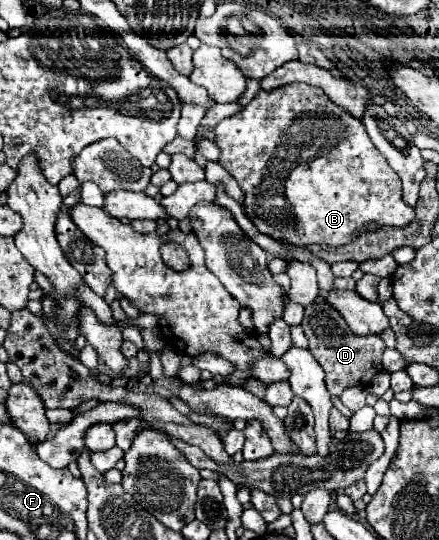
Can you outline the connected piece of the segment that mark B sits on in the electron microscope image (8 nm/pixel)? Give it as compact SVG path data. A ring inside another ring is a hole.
M297 83L273 91L259 91L239 113L221 119L213 133L213 141L221 149L221 167L235 177L245 193L245 213L261 233L277 241L295 247L311 243L339 247L347 245L359 233L381 225L401 227L415 219L415 209L409 209L401 197L401 179L375 149L363 123L339 105L333 105L333 101L329 101L317 87Z

